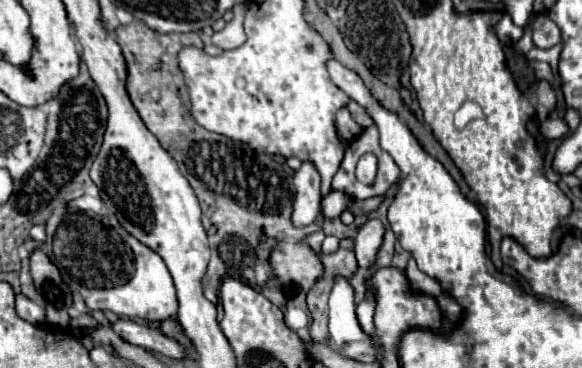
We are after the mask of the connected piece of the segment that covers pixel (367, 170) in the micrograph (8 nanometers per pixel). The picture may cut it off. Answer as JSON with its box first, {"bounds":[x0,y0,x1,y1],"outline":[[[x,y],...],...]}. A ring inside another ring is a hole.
{"bounds":[356,155,376,183],"outline":[[[364,155],[358,165],[356,165],[356,177],[362,181],[362,183],[372,183],[374,177],[376,177],[376,157],[374,155]]]}

